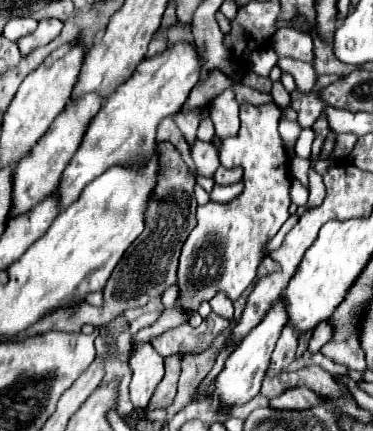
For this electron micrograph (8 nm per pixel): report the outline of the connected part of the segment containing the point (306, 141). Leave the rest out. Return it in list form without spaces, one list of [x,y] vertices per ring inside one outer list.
[[[304,129],[298,143],[296,143],[296,155],[298,157],[306,157],[310,159],[310,147],[312,147],[312,139],[314,139],[314,131],[312,129]]]

